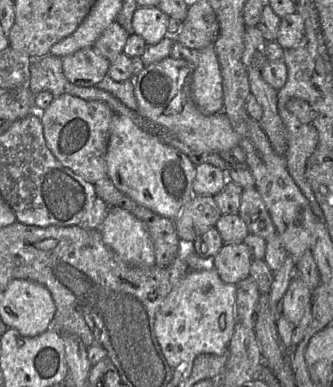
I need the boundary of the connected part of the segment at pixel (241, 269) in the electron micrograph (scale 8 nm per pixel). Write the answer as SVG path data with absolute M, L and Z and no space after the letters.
M244 241L225 243L212 259L212 266L223 282L237 285L250 275L252 260Z

